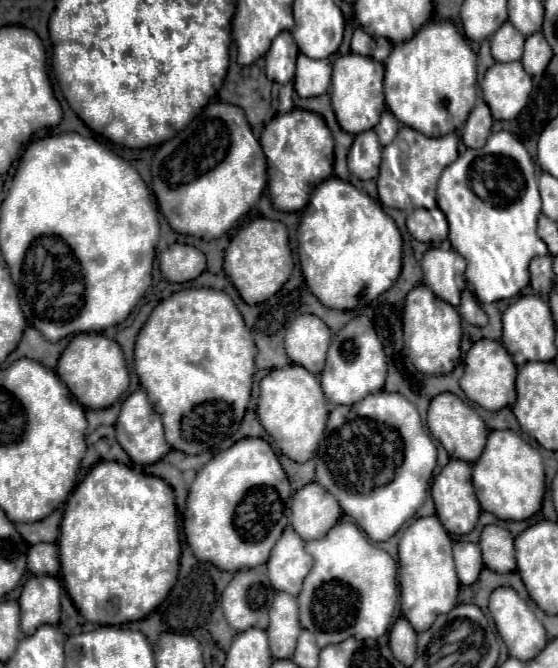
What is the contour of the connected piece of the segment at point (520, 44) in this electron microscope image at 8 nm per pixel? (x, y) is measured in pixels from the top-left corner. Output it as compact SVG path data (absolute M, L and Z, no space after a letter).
M502 24L502 28L492 36L492 56L498 62L514 62L522 58L524 48L524 36L510 24Z

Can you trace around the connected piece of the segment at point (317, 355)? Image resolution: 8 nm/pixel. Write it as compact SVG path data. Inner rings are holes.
M302 314L286 330L286 354L294 364L302 364L306 370L320 374L326 362L330 338L330 328L318 316Z

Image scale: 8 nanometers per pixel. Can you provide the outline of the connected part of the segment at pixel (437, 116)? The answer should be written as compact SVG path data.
M432 20L406 44L396 44L384 62L386 106L404 126L424 136L456 132L476 104L476 54L450 20Z

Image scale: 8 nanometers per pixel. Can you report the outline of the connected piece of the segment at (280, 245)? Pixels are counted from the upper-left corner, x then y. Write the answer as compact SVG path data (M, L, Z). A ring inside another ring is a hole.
M256 218L230 240L224 256L224 272L236 286L246 304L262 304L274 296L294 270L292 252L288 246L288 230L282 222Z

